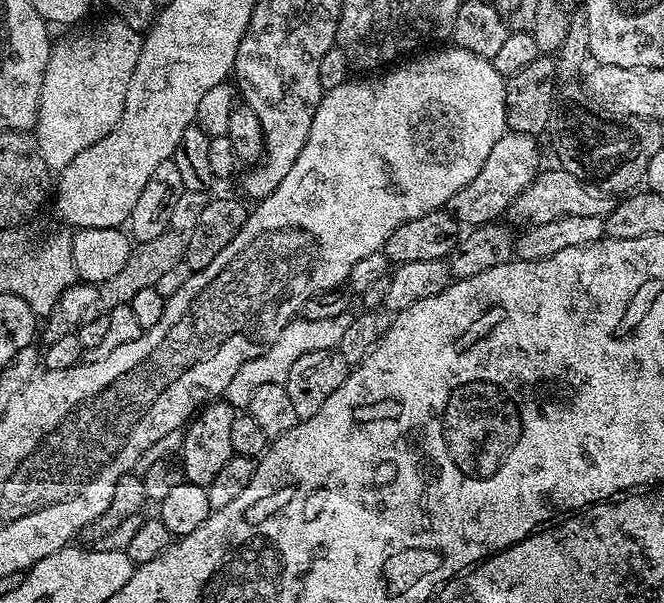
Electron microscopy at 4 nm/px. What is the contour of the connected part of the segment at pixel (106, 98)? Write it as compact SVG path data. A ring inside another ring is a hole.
M109 21L78 38L57 41L47 60L34 135L42 158L54 174L64 171L82 150L96 145L114 130L121 120L122 110L125 109L126 90L137 65L138 54L141 53L143 35L120 21Z

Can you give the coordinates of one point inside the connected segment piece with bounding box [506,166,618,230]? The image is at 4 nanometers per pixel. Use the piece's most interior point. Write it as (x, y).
(556, 194)

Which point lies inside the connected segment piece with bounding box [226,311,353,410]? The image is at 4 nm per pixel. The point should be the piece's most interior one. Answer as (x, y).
(301, 336)

